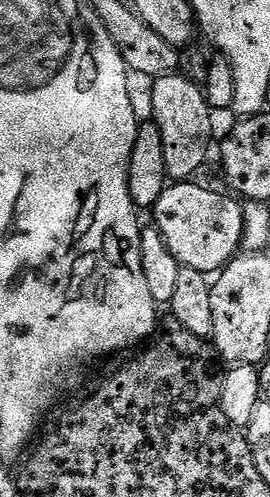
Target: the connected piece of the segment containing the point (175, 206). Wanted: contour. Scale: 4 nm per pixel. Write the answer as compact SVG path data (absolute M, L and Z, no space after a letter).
M168 183L155 203L153 224L182 267L215 274L226 268L240 251L243 243L243 204L234 195L222 196L195 183Z

